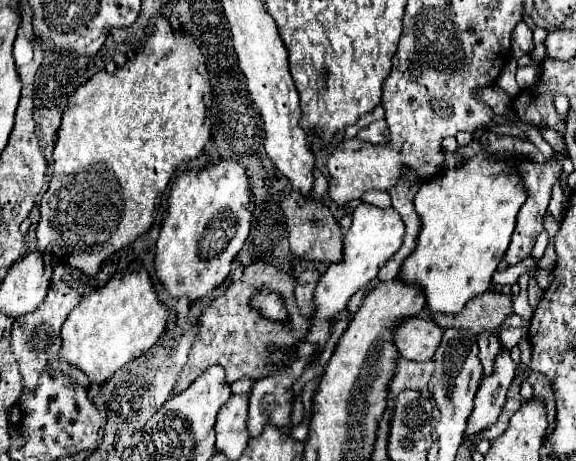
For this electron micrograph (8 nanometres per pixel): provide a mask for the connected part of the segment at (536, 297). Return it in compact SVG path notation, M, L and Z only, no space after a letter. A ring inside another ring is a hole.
M532 276L528 286L528 302L533 309L536 309L539 301L541 300L541 297L542 291L540 290L534 277Z

